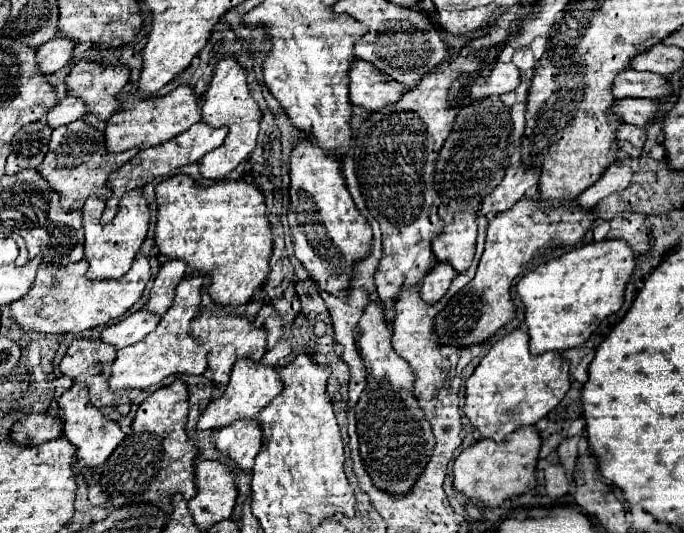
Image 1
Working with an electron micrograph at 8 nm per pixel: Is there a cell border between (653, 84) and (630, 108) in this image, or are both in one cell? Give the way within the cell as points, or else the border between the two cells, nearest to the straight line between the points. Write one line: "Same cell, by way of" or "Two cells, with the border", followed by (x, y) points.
Two cells, with the border (615, 99), (633, 97), (657, 101)

